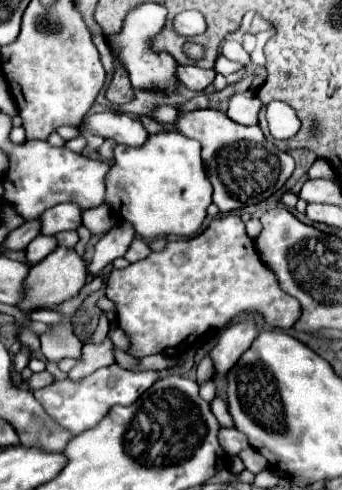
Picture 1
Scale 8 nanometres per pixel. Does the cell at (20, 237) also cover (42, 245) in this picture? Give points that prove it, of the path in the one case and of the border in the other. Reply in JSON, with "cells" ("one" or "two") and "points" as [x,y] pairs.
{"cells":"two","points":[[24,251],[25,248],[27,248],[27,246],[31,243],[31,240],[33,240],[33,238],[36,238],[40,233]]}

